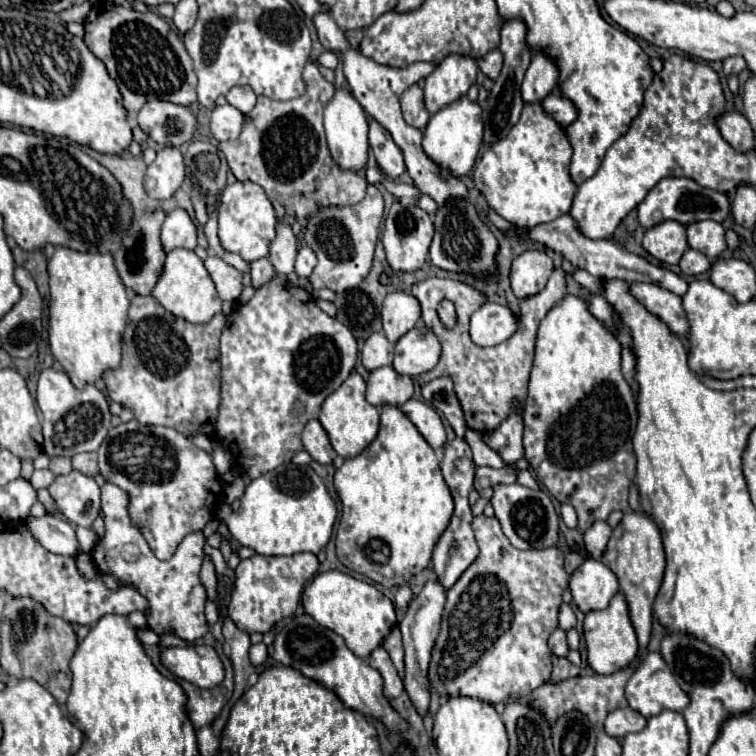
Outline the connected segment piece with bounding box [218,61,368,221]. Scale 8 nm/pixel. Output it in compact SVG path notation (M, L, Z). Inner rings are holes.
M308 61L304 67L304 83L308 85L308 91L290 101L258 97L256 107L246 115L240 137L218 145L238 181L260 185L270 199L278 199L286 207L288 217L296 217L298 221L320 207L356 205L364 199L368 187L362 173L344 171L330 157L322 127L322 111L334 95L334 85L320 75L314 61ZM326 157L328 163L324 163Z

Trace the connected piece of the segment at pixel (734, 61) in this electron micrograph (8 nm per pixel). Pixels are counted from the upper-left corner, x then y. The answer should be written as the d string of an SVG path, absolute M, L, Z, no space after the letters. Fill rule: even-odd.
M734 55L734 57L728 57L728 59L724 59L724 73L726 75L738 75L742 69L746 69L746 63L744 63L744 59L740 57L740 55Z

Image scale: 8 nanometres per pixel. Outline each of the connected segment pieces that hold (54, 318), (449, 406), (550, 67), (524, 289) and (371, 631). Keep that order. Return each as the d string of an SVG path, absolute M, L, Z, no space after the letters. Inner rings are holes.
M56 247L54 255L48 259L48 275L50 349L72 383L84 387L84 383L94 383L104 371L120 365L122 333L126 329L130 299L110 253L80 253Z
M448 377L432 379L432 383L422 385L422 397L428 405L432 405L436 411L444 413L452 429L456 431L458 437L464 437L466 423L464 423L464 413L460 407L460 401L456 399L454 393L454 383Z
M538 51L532 57L532 63L524 75L522 83L522 99L526 103L542 101L558 83L558 65L546 53Z
M526 249L520 253L510 271L510 283L516 293L516 297L524 299L530 295L536 295L544 289L548 277L552 275L554 263L546 255L546 251L536 251L536 249Z
M326 571L316 575L302 593L302 605L304 611L322 627L332 629L334 633L344 637L350 651L362 659L366 659L376 647L380 647L384 637L396 625L394 603L384 597L374 585L358 581L342 571Z

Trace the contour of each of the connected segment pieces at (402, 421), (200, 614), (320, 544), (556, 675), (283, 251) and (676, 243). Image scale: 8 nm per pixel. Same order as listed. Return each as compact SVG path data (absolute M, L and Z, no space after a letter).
M382 407L376 439L360 455L346 459L342 467L336 469L334 487L342 503L342 517L336 531L336 555L342 565L384 587L404 585L410 577L428 567L436 539L450 523L454 501L442 479L434 449L398 407Z
M106 483L102 487L102 511L104 511L106 531L92 551L98 571L122 579L124 583L132 585L148 599L150 607L146 611L146 619L148 619L148 627L154 633L158 635L174 633L186 641L200 639L208 631L208 623L204 617L206 591L198 579L202 559L204 559L202 547L204 547L206 537L202 535L202 531L188 533L182 545L178 545L176 553L170 559L158 561L156 555L150 551L142 535L142 529L132 521L126 507L128 507L126 491L122 491L120 487L112 483Z
M286 463L250 481L240 499L240 509L234 513L230 507L224 507L220 519L226 521L240 545L252 547L260 555L294 555L300 551L322 551L330 541L336 513L336 503L314 469Z
M566 657L562 659L556 659L556 667L552 671L552 677L550 677L550 683L560 683L560 681L566 681L566 679L572 679L580 673L580 667L572 665Z
M278 221L276 237L270 243L270 261L278 275L290 275L294 271L296 253L298 253L296 237L294 237L290 225L284 221Z
M664 221L644 233L642 247L658 261L676 265L688 247L686 229L676 221Z

